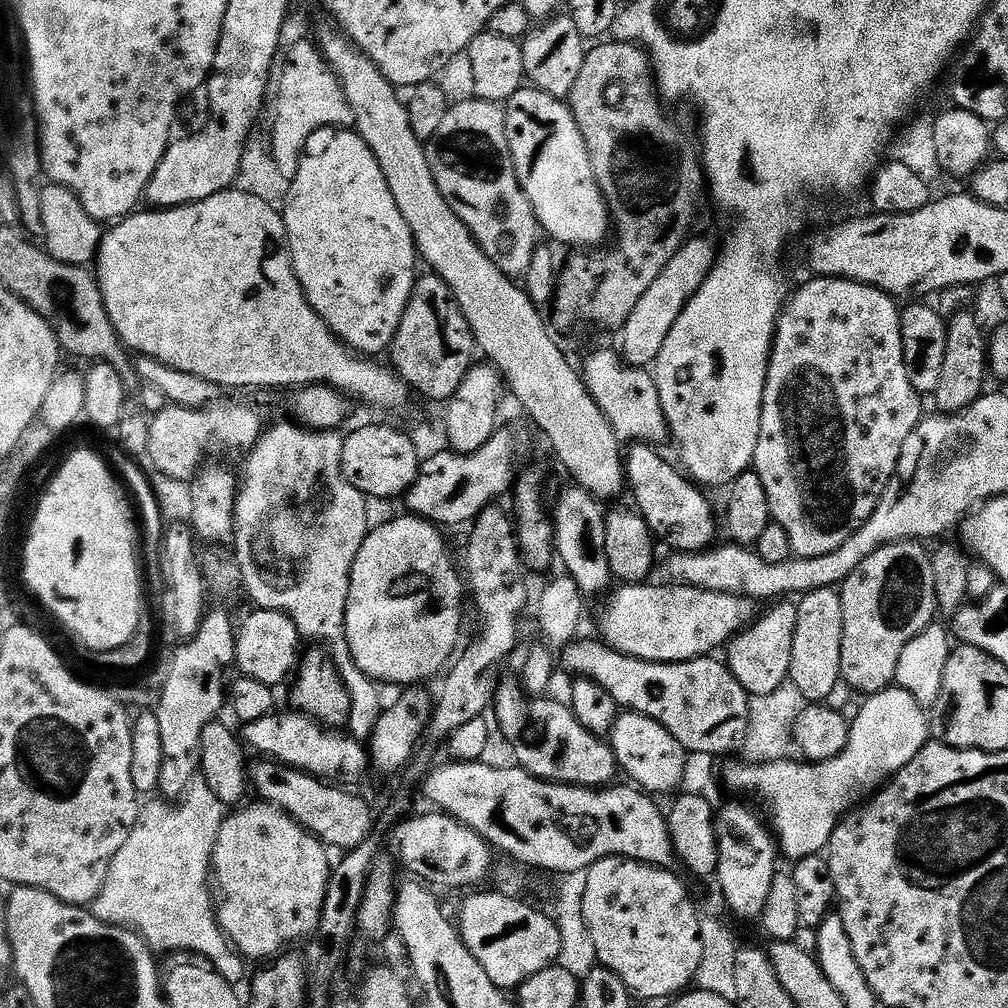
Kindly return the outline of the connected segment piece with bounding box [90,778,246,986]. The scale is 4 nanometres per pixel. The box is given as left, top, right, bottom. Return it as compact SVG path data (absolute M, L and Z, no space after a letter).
M197 778L179 802L160 803L164 804L143 805L130 838L114 854L106 882L90 911L102 922L131 928L157 953L197 952L205 956L219 976L240 986L246 960L229 944L216 921L210 887L212 851L222 819L220 800L203 778Z

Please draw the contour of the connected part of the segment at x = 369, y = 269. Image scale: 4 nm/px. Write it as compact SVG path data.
M323 128L314 134L306 142L304 152L300 156L298 174L287 185L288 197L282 203L282 215L286 234L288 235L288 252L292 256L292 269L296 271L298 282L302 286L305 298L310 306L326 322L326 326L343 344L348 345L353 353L363 354L369 358L379 357L379 352L387 353L392 346L392 339L396 337L398 326L402 322L402 314L412 297L412 291L418 279L416 264L418 265L418 253L416 243L410 234L410 226L406 218L402 218L402 210L398 210L398 202L394 202L394 194L390 194L390 186L382 174L382 166L374 158L370 146L361 138L355 130L347 128Z

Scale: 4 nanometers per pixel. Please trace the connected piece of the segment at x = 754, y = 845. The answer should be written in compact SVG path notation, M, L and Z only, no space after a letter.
M728 804L721 812L719 809L716 816L716 841L720 857L714 880L720 883L720 892L729 910L740 920L755 921L759 917L770 895L770 886L778 875L776 837L762 816L761 820L754 809L744 804Z

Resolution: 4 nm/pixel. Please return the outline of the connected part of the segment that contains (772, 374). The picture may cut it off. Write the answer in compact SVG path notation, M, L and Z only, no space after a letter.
M821 275L789 295L772 343L760 437L752 459L754 471L766 486L775 523L790 534L797 557L818 558L838 550L854 530L874 514L902 454L906 438L920 425L921 393L906 374L902 350L901 309L881 288Z

